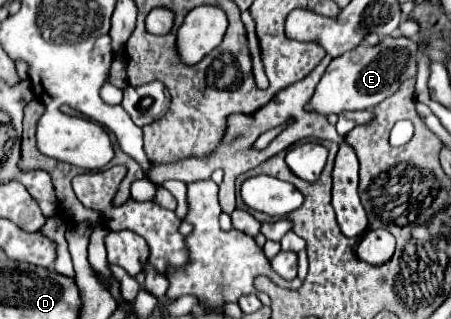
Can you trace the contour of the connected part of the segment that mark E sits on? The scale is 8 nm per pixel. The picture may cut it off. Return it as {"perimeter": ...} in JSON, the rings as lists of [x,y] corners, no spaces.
{"perimeter":[[[386,37],[376,47],[358,45],[356,49],[332,59],[324,77],[320,79],[306,109],[318,115],[340,115],[342,111],[362,111],[376,107],[390,97],[402,81],[416,77],[418,45],[406,37]]]}

